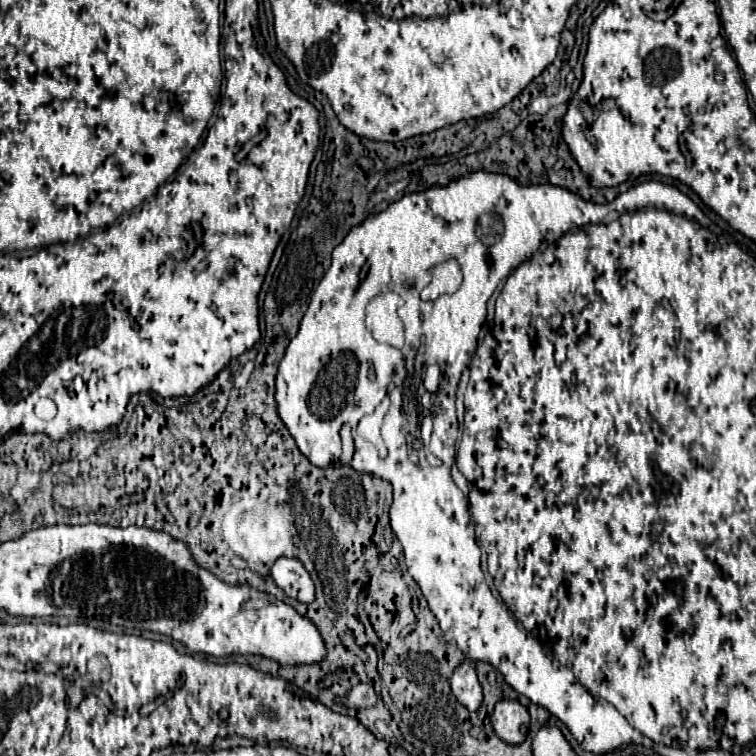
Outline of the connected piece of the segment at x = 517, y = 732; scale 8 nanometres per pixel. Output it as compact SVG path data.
M501 699L495 703L491 725L505 743L523 743L529 731L529 713L519 701Z

